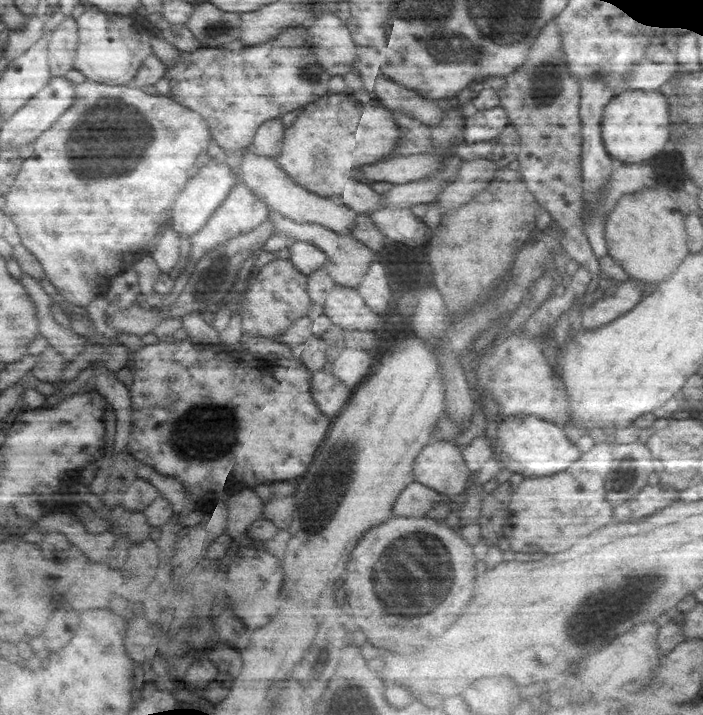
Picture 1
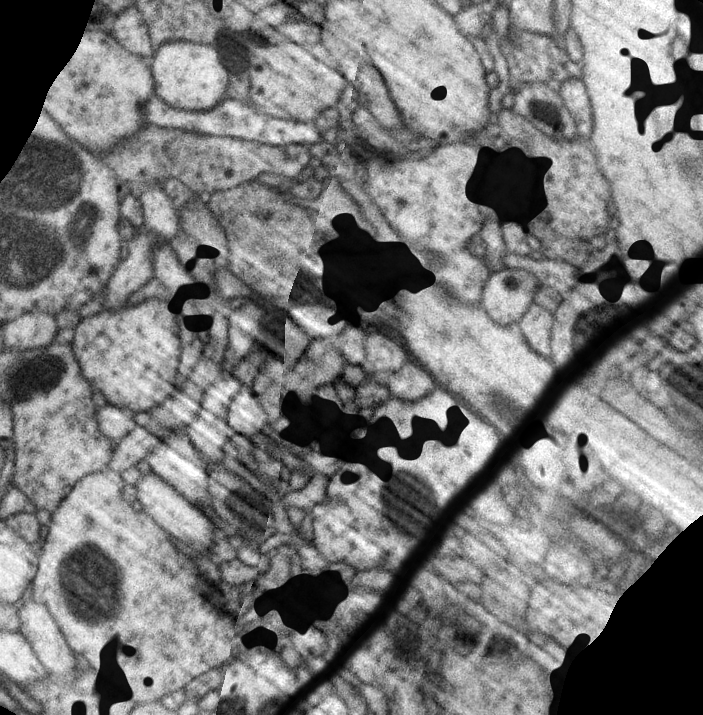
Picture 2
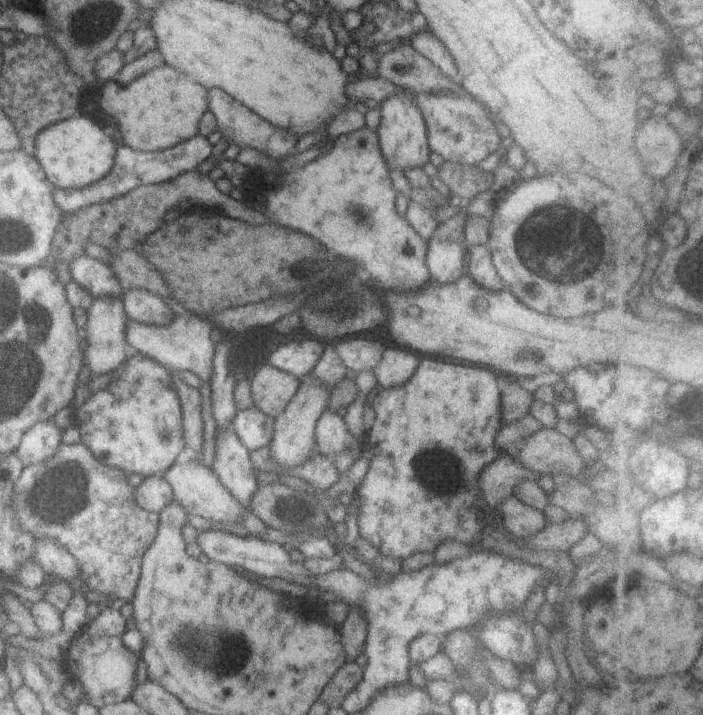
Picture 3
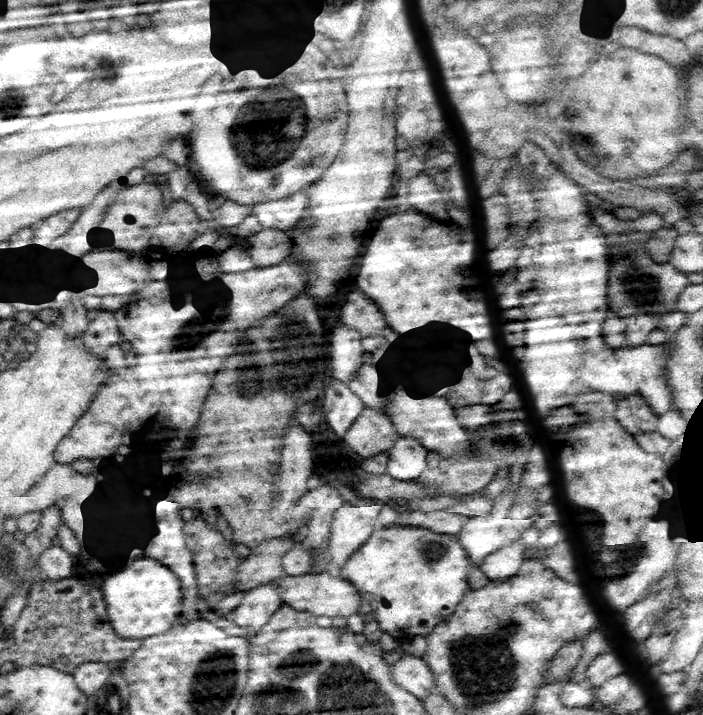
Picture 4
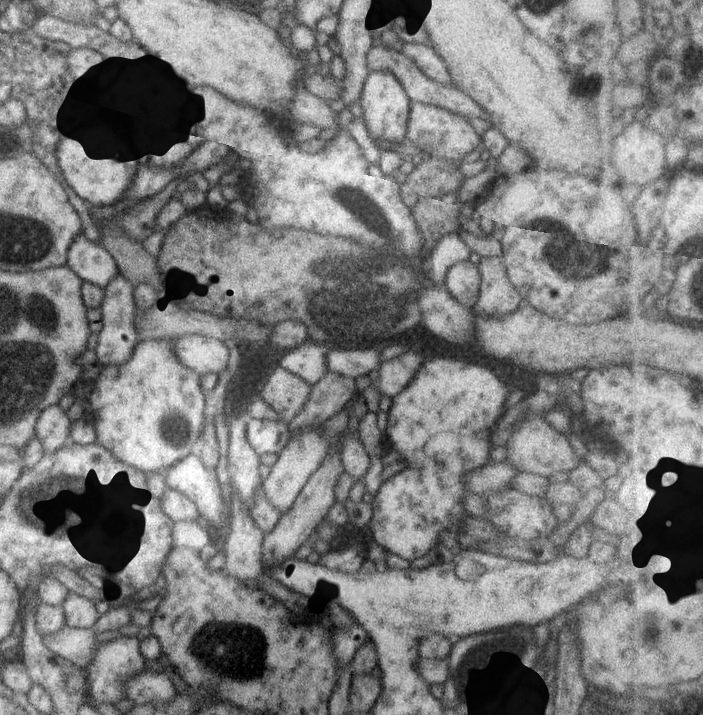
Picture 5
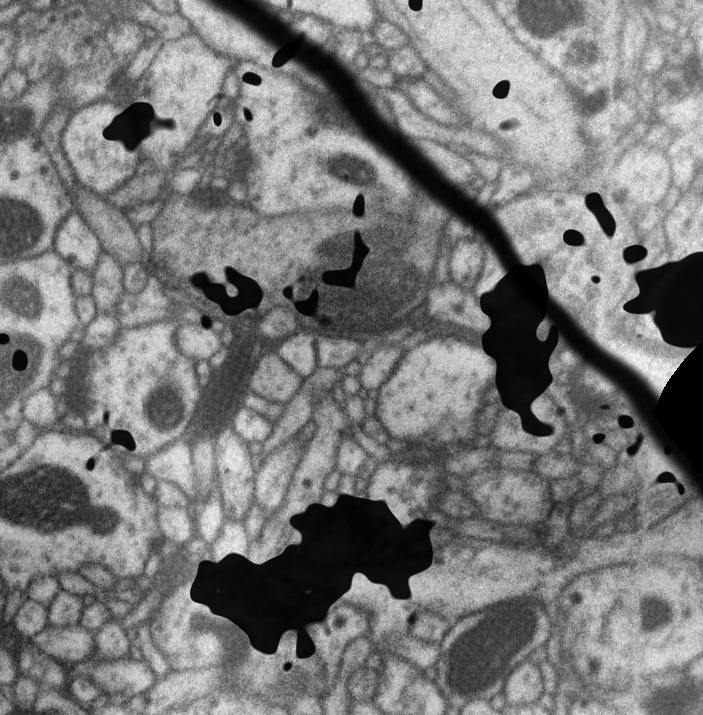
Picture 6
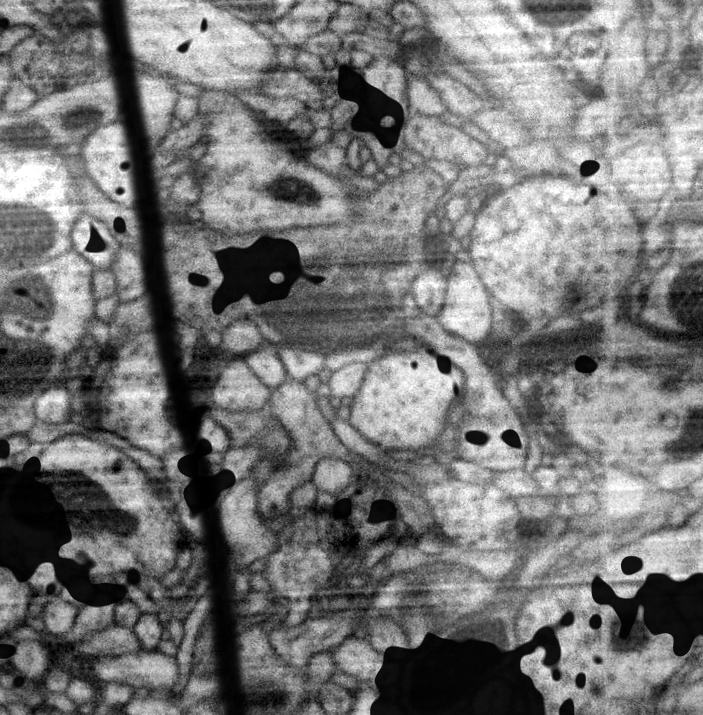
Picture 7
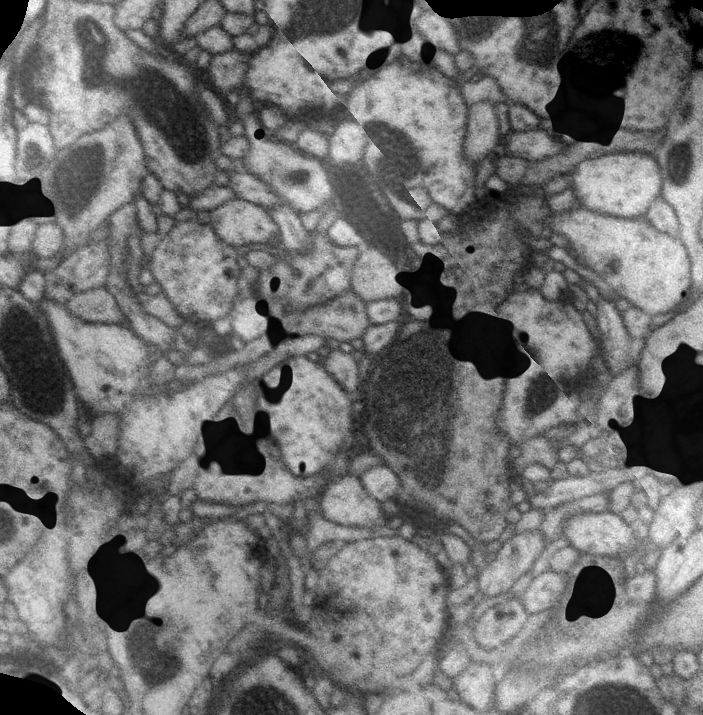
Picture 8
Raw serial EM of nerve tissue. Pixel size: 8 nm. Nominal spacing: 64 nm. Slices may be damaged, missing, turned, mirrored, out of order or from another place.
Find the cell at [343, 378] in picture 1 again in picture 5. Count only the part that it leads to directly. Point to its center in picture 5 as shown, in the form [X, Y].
[352, 365]

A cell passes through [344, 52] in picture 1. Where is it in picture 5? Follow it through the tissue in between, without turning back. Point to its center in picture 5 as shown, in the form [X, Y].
[54, 428]

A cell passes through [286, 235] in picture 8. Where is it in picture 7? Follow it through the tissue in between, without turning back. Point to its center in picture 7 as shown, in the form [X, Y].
[239, 460]

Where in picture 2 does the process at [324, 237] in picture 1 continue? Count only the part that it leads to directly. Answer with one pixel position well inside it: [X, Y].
[212, 430]

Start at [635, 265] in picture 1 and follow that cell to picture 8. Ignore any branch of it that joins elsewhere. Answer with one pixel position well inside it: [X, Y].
[649, 269]

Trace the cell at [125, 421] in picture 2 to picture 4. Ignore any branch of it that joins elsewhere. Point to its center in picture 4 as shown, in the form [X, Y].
[501, 565]

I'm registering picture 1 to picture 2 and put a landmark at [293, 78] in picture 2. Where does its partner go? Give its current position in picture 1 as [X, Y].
[649, 227]

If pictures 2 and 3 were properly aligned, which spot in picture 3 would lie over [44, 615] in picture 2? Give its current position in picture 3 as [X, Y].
[163, 696]

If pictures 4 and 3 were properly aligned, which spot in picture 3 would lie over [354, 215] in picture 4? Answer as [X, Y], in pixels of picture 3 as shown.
[487, 344]

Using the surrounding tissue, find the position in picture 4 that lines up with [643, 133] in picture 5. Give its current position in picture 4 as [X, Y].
[171, 16]

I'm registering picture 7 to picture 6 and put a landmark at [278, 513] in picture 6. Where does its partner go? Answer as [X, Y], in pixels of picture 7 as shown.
[247, 522]

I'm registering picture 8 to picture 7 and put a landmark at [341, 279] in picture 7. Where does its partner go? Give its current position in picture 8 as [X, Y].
[433, 413]

